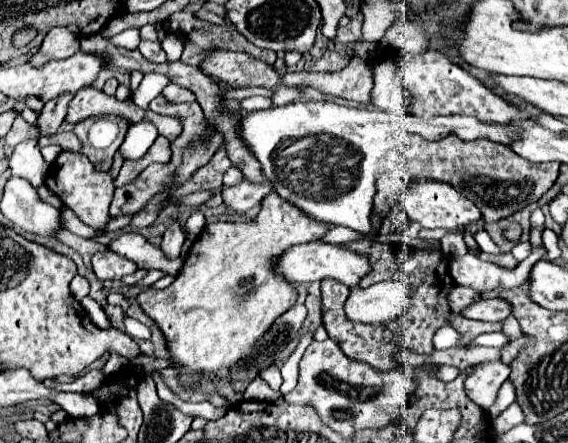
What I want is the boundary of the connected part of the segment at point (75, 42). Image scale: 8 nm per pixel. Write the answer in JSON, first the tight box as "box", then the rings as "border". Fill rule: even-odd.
{"box":[31,27,79,63],"border":[[[55,27],[45,35],[45,41],[39,49],[39,55],[31,59],[31,63],[43,63],[47,59],[67,59],[79,49],[79,39],[69,29]]]}

